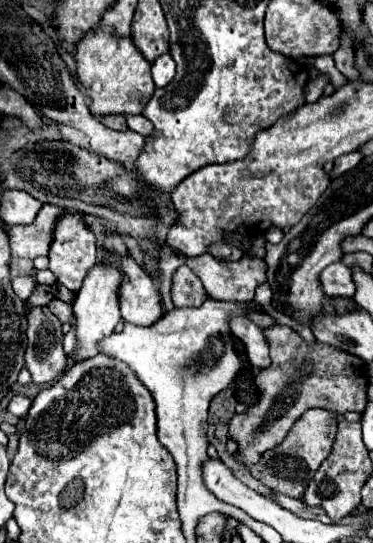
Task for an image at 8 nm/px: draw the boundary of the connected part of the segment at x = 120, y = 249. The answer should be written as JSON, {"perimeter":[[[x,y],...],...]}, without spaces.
{"perimeter":[[[108,234],[108,238],[112,242],[112,248],[104,248],[104,252],[114,252],[114,254],[120,254],[120,256],[128,254],[128,250],[126,250],[126,246],[124,246],[124,242],[118,234]]]}

